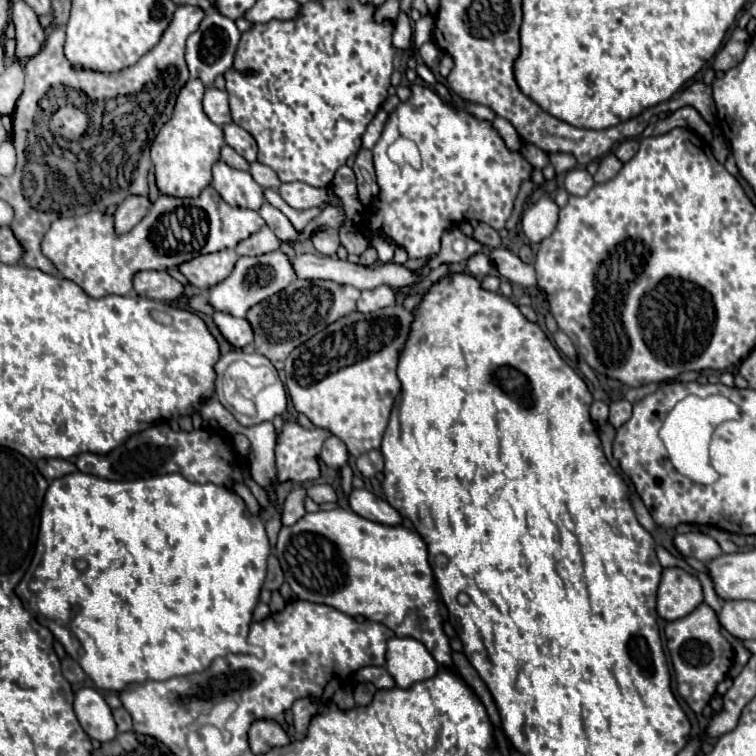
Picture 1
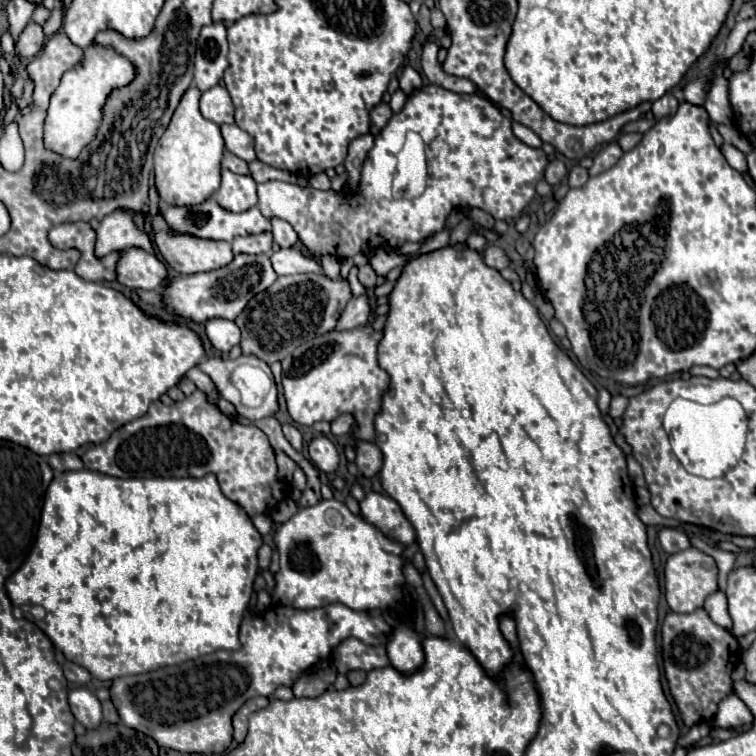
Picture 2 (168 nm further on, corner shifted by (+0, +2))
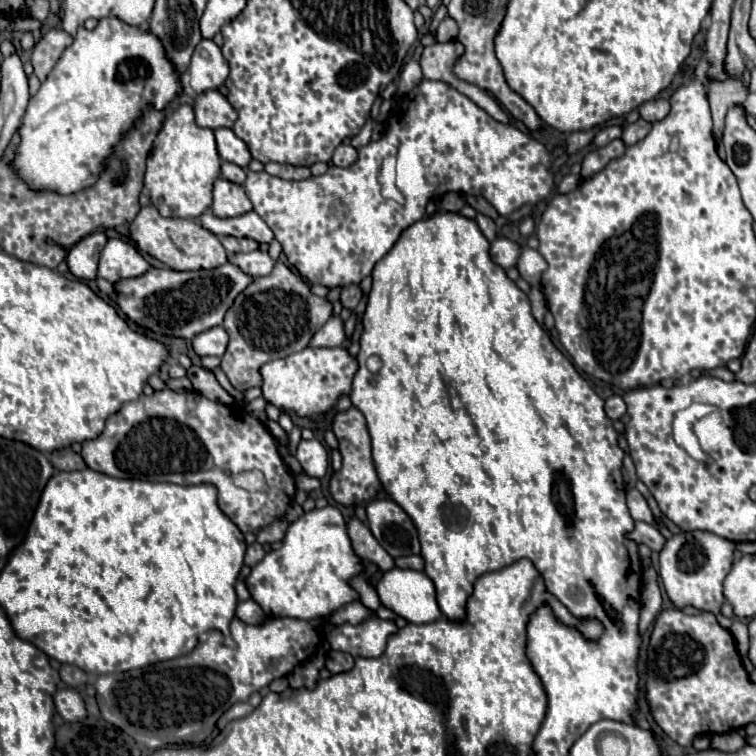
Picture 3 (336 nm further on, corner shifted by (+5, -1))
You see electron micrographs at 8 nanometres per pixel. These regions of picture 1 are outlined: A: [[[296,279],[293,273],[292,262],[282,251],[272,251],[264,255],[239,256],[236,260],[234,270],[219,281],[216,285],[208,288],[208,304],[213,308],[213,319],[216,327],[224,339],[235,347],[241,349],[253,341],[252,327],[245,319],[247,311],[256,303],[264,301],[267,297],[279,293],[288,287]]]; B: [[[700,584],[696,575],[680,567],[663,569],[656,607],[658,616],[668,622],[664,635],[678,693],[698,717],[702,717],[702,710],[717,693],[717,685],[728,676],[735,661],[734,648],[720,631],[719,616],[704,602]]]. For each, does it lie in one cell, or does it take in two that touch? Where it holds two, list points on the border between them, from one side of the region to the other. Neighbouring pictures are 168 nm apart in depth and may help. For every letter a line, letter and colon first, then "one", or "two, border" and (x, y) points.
A: two, border (215, 312), (227, 312), (233, 316), (244, 318)
B: two, border (703, 602), (700, 602), (688, 614), (668, 622)

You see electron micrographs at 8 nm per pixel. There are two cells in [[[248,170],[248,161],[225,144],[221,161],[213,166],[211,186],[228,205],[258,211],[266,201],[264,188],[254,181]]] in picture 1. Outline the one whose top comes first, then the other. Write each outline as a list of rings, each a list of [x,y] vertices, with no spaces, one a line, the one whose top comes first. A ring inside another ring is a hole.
[[[228,144],[222,146],[221,150],[221,161],[224,161],[224,164],[233,169],[238,169],[242,171],[249,170],[249,163],[242,157],[242,155],[236,153],[232,147],[229,147]]]
[[[218,161],[213,166],[212,175],[211,186],[232,207],[258,211],[266,201],[264,188],[248,171],[233,169],[224,161]]]

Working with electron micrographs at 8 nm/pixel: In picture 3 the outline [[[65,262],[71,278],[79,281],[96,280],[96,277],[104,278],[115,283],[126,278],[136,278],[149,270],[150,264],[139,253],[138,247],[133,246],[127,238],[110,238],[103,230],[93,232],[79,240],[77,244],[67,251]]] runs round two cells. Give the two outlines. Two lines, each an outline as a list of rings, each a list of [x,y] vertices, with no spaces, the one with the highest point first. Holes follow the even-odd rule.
[[[103,230],[93,232],[69,248],[65,262],[71,278],[96,280],[101,250],[108,242]]]
[[[110,238],[101,250],[97,277],[115,283],[136,278],[149,270],[150,264],[127,238]]]

